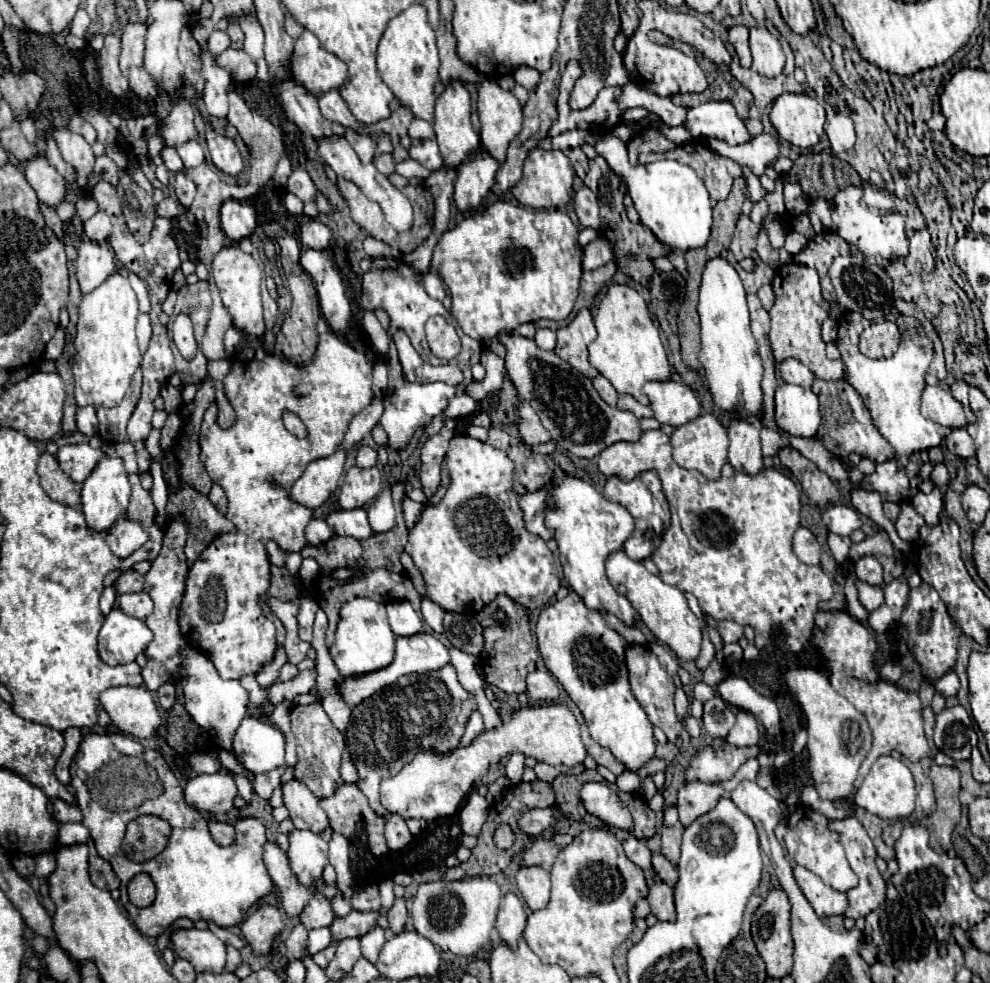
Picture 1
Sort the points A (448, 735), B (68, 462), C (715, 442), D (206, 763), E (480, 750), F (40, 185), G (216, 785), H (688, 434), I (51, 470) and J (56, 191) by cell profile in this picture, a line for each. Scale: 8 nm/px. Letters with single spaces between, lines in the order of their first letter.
A
B
C H
D
E
F J
G
I

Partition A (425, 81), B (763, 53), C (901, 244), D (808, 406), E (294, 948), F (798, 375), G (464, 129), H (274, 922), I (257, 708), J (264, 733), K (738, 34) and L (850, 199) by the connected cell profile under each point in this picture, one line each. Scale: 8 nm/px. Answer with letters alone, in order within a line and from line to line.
A
B
C L
D
E
F
G
H
I
J
K

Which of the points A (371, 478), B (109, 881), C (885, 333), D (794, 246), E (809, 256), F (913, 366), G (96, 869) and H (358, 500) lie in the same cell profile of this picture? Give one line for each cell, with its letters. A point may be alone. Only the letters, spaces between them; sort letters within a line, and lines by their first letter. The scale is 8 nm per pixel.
A H
B G
C
D
E
F

